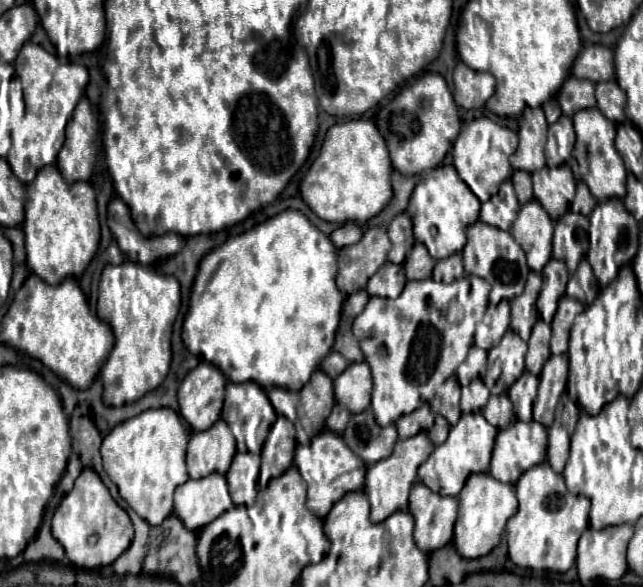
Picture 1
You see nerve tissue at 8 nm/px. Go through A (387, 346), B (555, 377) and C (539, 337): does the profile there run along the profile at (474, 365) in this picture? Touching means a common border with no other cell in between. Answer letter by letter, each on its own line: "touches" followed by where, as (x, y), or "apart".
A: touches (464, 360)
B: apart
C: apart

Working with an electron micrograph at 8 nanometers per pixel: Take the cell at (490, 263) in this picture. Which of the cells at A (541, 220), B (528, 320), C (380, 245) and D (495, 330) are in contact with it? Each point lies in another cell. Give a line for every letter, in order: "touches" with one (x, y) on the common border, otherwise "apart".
A: touches (521, 248)
B: touches (523, 289)
C: apart
D: touches (503, 299)

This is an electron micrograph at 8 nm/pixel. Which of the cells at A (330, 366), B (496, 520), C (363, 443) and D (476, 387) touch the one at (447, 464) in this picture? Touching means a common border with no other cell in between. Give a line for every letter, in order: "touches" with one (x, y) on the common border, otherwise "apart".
A: apart
B: touches (468, 478)
C: apart
D: touches (471, 412)

